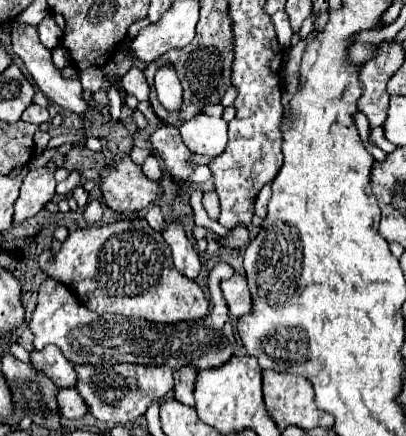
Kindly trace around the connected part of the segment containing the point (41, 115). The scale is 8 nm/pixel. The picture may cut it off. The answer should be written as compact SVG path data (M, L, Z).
M30 104L30 106L24 110L22 120L24 120L24 122L30 122L30 124L42 124L42 122L48 122L48 110L42 108L42 106Z

